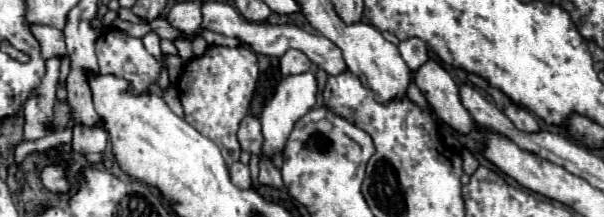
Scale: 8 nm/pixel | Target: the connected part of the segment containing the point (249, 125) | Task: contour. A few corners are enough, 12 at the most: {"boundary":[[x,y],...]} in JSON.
{"boundary":[[247,113],[239,125],[239,143],[261,153],[261,119]]}

